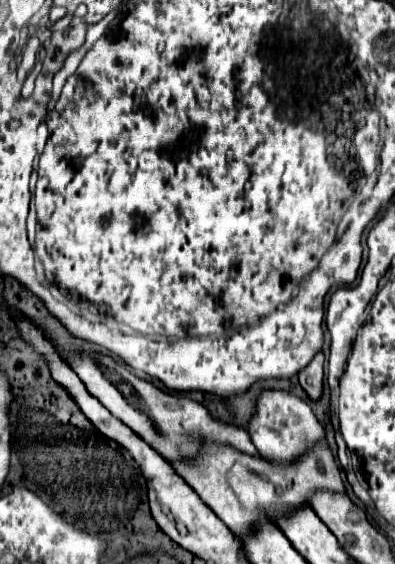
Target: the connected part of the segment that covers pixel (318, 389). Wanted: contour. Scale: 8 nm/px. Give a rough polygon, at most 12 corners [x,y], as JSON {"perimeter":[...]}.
{"perimeter":[[324,355],[300,369],[300,385],[310,399],[322,395]]}

